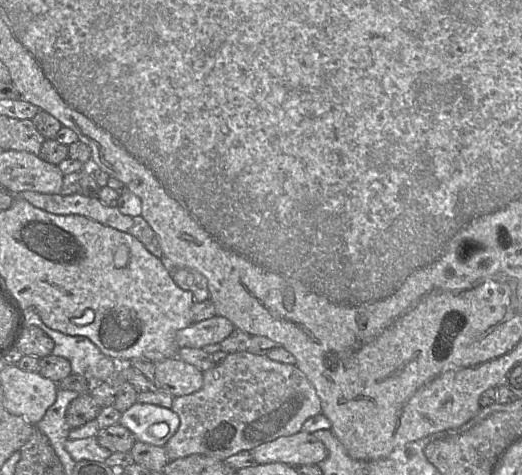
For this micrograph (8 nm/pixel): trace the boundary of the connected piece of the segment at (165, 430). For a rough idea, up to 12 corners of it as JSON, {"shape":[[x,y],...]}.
{"shape":[[136,402],[119,423],[165,447],[180,425],[169,408]]}

